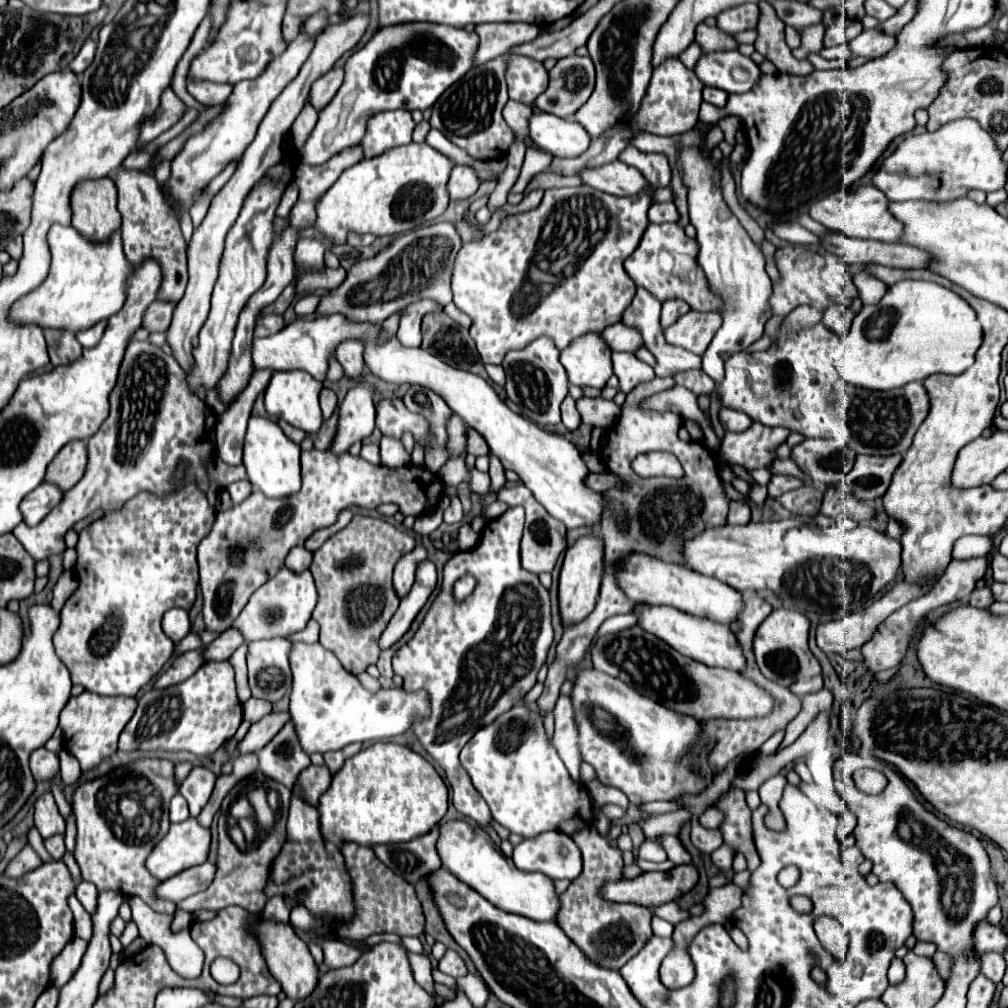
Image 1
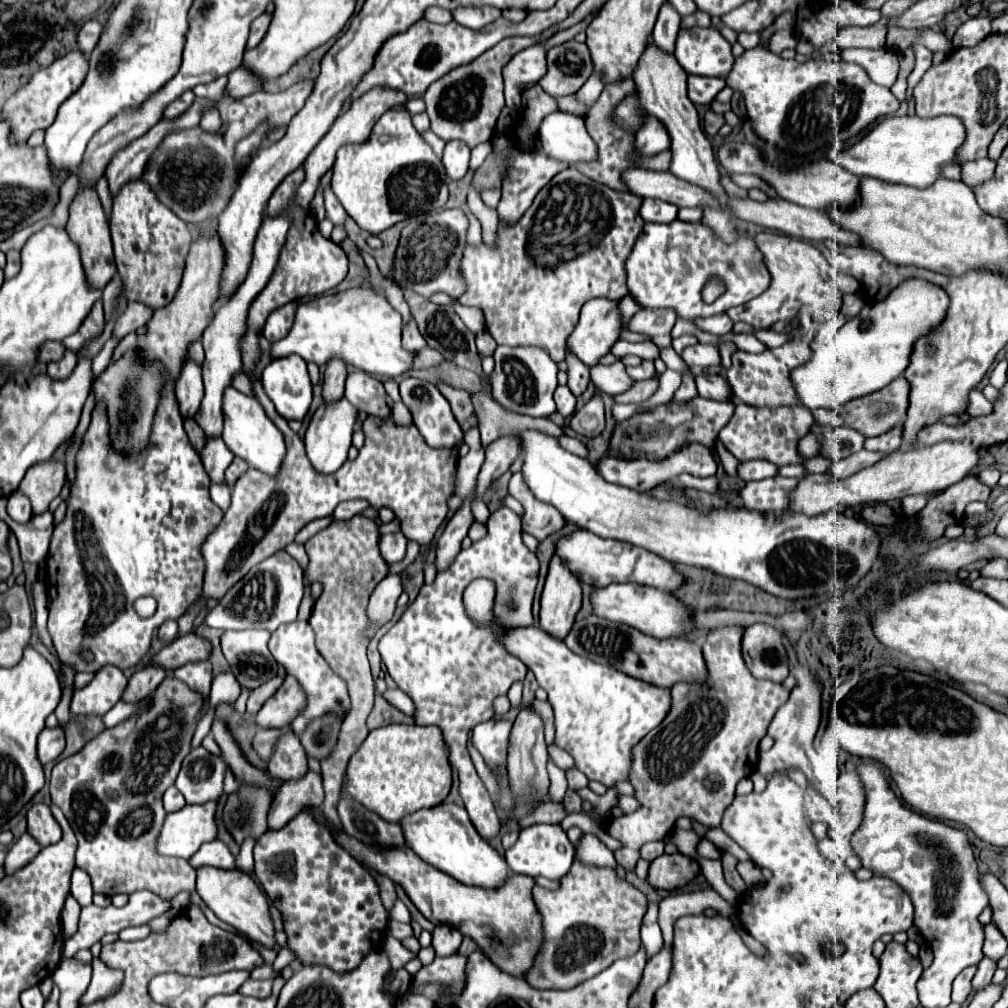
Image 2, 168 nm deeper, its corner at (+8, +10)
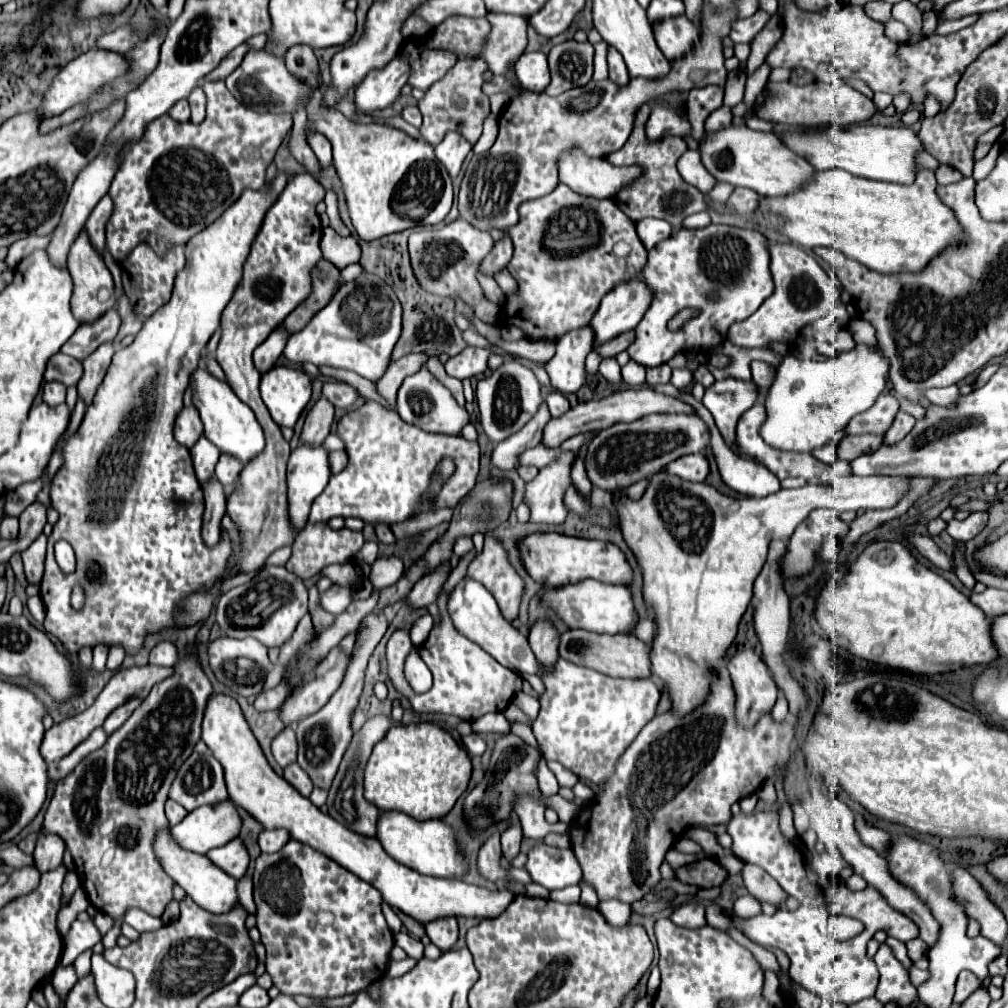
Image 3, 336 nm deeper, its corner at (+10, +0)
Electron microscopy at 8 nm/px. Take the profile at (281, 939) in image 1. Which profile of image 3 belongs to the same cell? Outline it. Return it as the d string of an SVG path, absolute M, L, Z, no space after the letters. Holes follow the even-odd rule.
M162 831L158 835L158 839L154 841L154 851L158 855L158 859L162 859L162 867L164 871L186 891L186 895L200 905L202 909L210 911L212 915L222 915L232 911L240 899L238 899L238 891L236 891L236 879L230 879L230 875L226 875L222 869L218 869L214 863L210 863L210 859L206 855L198 855L198 853L190 853L190 851L182 851L172 839L170 839L170 831Z

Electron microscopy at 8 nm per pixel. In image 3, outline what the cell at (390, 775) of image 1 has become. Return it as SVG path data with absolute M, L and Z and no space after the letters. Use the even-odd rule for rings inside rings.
M430 723L392 725L374 747L364 769L364 797L380 811L402 811L414 819L428 821L444 817L466 791L472 763L456 741Z

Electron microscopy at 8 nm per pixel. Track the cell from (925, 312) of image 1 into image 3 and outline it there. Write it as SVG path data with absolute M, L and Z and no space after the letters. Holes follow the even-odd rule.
M858 343L852 351L840 353L838 357L826 358L824 361L800 361L792 355L786 355L776 369L776 381L766 397L766 421L760 433L768 445L786 451L812 451L816 447L832 443L836 431L844 429L854 415L870 409L876 403L876 397L888 389L888 379L890 363L886 355L882 355L882 349L878 345L868 347L866 343Z

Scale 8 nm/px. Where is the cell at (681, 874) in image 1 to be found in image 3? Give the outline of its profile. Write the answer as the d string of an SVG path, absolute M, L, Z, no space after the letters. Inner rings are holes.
M704 859L690 863L682 869L676 869L676 879L686 883L686 885L696 885L696 887L716 887L726 881L726 871L720 867L716 859Z

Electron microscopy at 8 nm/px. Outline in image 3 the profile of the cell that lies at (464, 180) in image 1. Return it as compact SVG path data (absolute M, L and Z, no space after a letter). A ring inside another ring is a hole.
M446 133L446 137L442 139L440 145L434 147L438 161L446 167L446 171L450 173L452 179L458 177L462 163L466 159L466 155L472 151L472 145L458 133Z

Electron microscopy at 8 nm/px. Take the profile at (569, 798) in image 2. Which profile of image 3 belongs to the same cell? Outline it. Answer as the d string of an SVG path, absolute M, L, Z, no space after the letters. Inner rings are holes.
M542 841L528 849L524 869L530 873L534 883L546 887L548 891L578 885L582 879L582 869L572 849L558 849Z

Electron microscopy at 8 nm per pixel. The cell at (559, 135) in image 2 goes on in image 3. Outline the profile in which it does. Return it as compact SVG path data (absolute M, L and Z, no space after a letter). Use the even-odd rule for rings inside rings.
M572 147L558 157L558 175L564 185L580 195L612 199L616 191L638 177L638 167L614 167L606 159L594 159Z

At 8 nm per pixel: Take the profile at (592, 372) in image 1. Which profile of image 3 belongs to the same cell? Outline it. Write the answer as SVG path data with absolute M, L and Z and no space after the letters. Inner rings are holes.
M640 277L614 287L614 291L602 299L594 319L590 319L590 329L594 331L594 347L600 347L608 339L614 339L626 331L632 331L648 305L650 291L646 291L646 285Z

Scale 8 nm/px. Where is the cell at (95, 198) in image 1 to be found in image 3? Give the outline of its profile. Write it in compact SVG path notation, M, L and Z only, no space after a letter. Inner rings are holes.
M80 231L80 235L76 237L76 241L70 247L70 253L68 253L68 271L70 271L72 281L74 281L72 313L78 317L80 323L90 323L90 321L98 319L98 315L102 315L104 311L112 309L112 305L116 301L112 275L110 275L108 267L104 265L102 255L98 255L98 249L90 243L90 237L86 235L86 231Z

